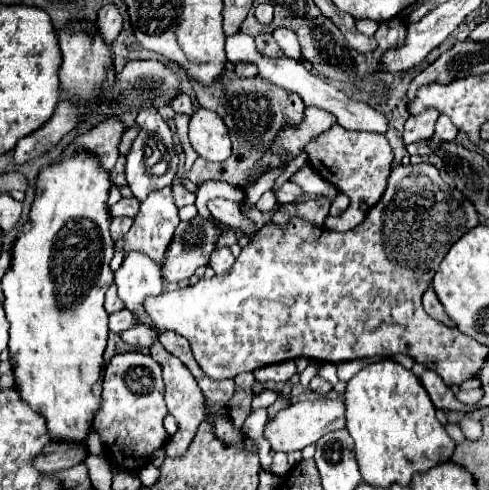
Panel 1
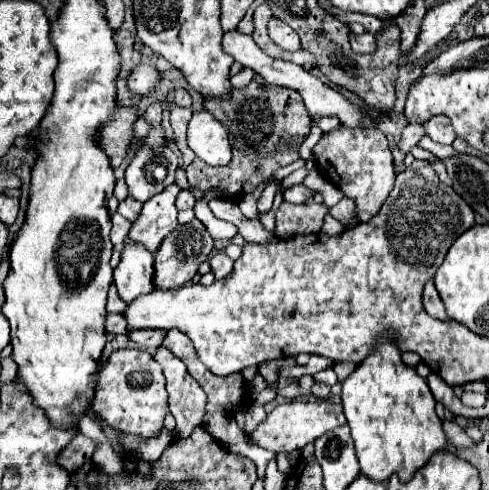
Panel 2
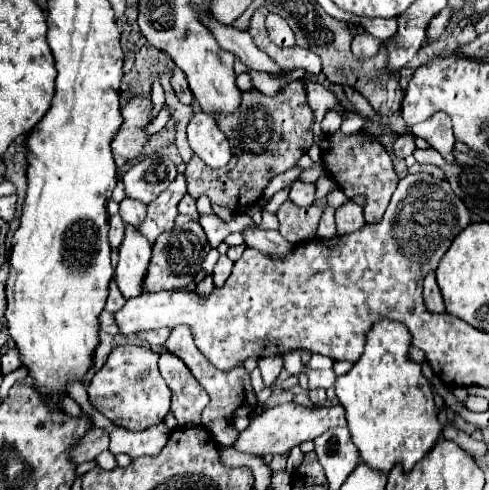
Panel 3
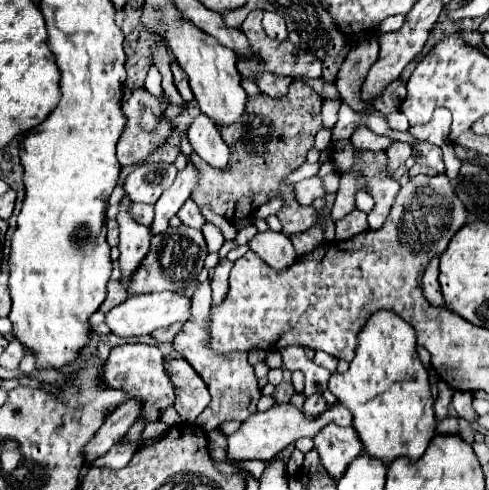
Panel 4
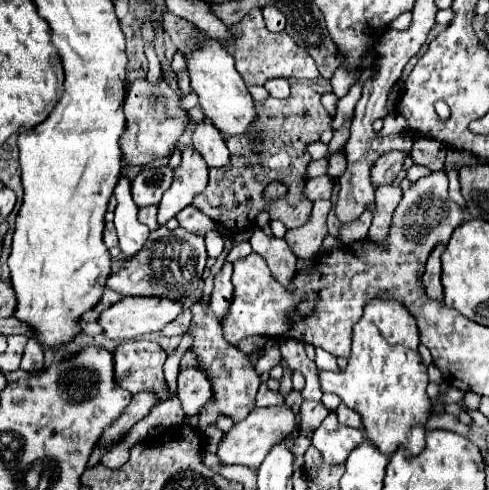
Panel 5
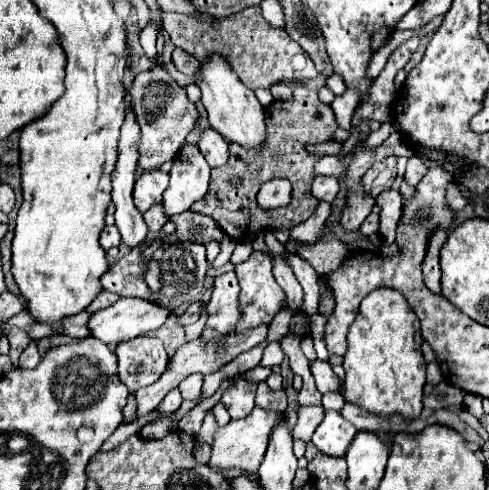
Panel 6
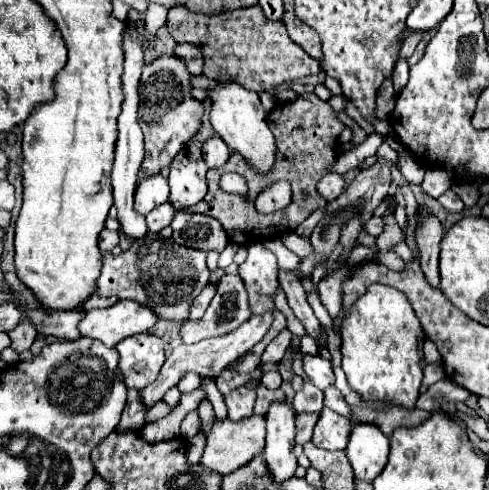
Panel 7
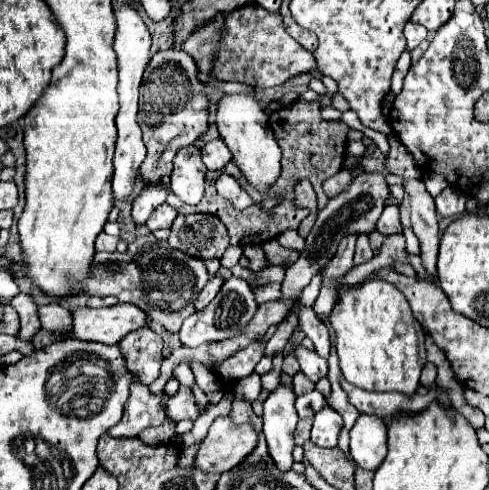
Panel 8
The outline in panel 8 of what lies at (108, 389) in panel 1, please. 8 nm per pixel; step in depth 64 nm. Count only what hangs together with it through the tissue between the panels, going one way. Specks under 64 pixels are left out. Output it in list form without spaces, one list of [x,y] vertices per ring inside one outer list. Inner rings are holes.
[[[144,326],[130,332],[120,340],[120,348],[134,378],[140,378],[144,384],[156,380],[162,364],[162,338],[154,330]]]

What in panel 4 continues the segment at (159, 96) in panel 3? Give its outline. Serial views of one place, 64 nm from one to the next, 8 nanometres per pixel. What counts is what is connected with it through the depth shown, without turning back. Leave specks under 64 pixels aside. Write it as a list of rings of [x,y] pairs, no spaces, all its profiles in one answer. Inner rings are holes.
[[[152,64],[152,66],[150,66],[148,76],[146,76],[146,84],[144,84],[144,86],[146,86],[146,88],[148,88],[148,92],[152,92],[154,96],[162,94],[162,88],[160,88],[160,72],[158,72],[156,64]]]

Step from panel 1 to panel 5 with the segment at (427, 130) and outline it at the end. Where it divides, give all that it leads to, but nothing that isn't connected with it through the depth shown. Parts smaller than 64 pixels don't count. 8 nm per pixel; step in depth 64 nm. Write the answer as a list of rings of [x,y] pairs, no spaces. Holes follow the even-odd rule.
[[[392,150],[392,152],[384,154],[384,156],[372,166],[372,172],[370,172],[372,186],[378,188],[378,186],[388,186],[388,184],[392,184],[394,178],[398,176],[398,172],[402,170],[404,158],[406,158],[406,154],[404,154],[404,152],[398,152],[398,150]]]

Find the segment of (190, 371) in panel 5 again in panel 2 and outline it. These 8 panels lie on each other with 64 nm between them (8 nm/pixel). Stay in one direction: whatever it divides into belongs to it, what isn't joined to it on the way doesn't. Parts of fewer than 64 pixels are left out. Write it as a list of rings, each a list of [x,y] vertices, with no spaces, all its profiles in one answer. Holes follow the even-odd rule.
[[[160,346],[156,352],[156,362],[164,370],[170,412],[176,418],[174,438],[186,438],[196,426],[204,422],[206,396],[200,384],[188,374],[182,360],[176,360],[168,348]]]

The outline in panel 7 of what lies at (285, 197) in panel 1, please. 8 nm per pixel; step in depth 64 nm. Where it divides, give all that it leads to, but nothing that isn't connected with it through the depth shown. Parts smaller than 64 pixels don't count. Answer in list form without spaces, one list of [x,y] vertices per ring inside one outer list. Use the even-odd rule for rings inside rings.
[[[328,174],[318,182],[318,192],[330,202],[338,198],[344,190],[344,176],[342,174]]]

